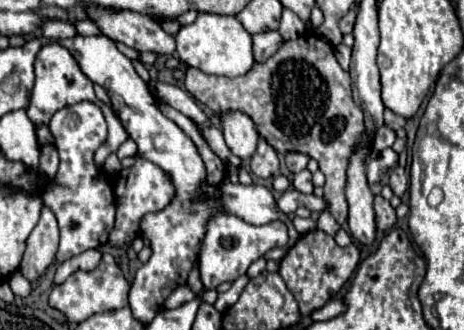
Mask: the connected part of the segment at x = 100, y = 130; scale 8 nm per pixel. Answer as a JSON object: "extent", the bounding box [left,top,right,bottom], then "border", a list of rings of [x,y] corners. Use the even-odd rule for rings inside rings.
{"extent":[43,101,115,261],"border":[[[83,101],[71,107],[59,109],[49,121],[49,129],[55,137],[55,147],[59,151],[59,171],[49,189],[43,191],[43,205],[57,215],[59,223],[59,249],[57,261],[65,261],[87,249],[97,249],[107,243],[109,231],[115,221],[115,195],[105,173],[97,169],[93,155],[99,145],[107,139],[107,123],[101,109],[95,103]]]}

